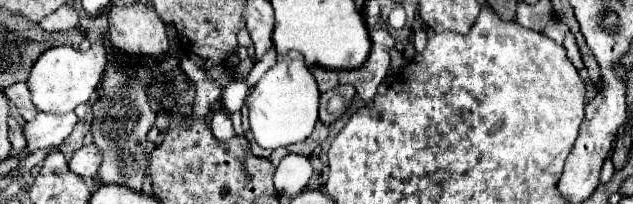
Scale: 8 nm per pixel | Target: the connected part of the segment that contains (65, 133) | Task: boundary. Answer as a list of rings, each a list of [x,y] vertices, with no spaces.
[[[38,112],[38,116],[24,126],[24,136],[28,140],[24,154],[32,154],[38,148],[52,148],[62,144],[64,138],[70,136],[76,122],[78,116],[74,112],[68,112],[66,116],[54,116],[52,112]]]

